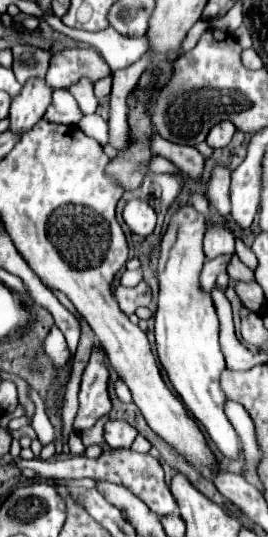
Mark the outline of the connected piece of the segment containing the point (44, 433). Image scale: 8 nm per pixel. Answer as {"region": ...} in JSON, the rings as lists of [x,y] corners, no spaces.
{"region":[[[30,389],[28,394],[36,407],[31,426],[35,430],[42,446],[46,446],[54,439],[54,427],[46,414],[44,402],[39,394],[34,389]]]}

